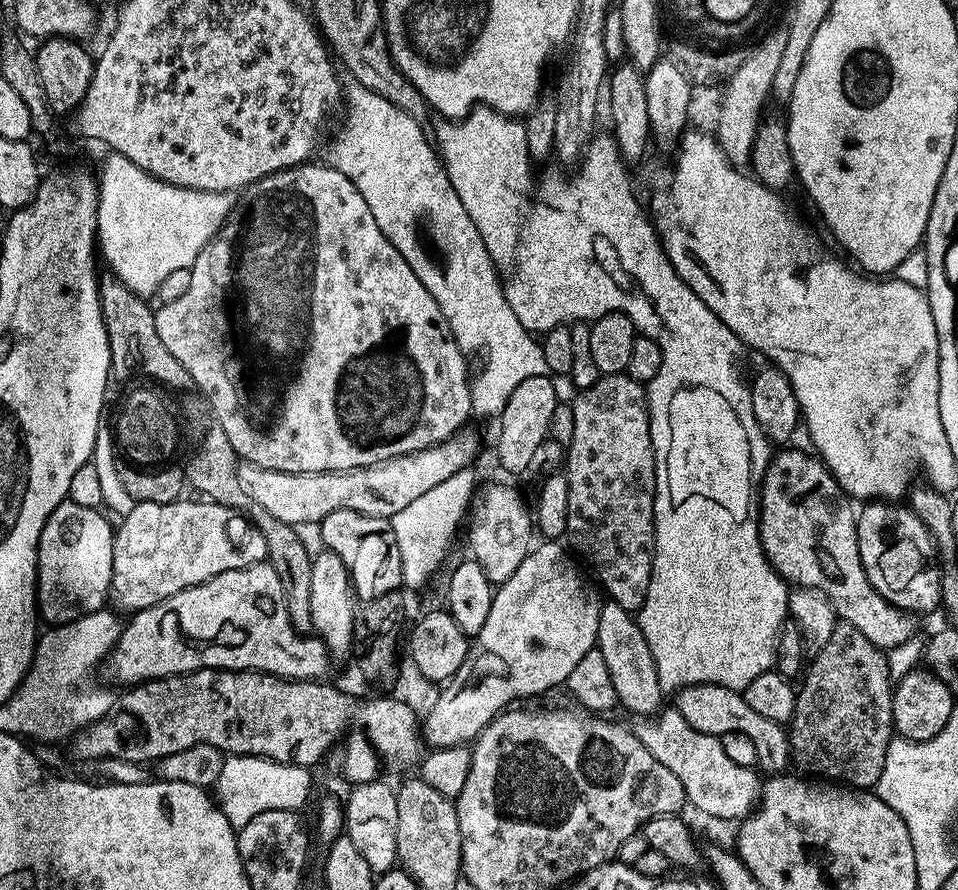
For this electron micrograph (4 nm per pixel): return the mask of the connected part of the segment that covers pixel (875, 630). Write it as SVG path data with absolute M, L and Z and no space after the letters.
M788 446L777 451L780 453L776 452L767 461L769 464L764 472L764 481L761 484L759 481L758 484L758 529L764 557L772 563L772 568L789 585L812 588L823 594L832 603L832 609L835 610L837 617L843 623L854 626L854 630L866 634L866 638L870 638L874 646L891 650L899 644L906 643L916 632L917 617L905 614L901 608L886 602L878 594L878 590L870 586L858 550L857 513L854 508L852 512L853 505L849 497L841 493L840 483L828 471L823 460L817 458L811 451L799 452L792 447Z

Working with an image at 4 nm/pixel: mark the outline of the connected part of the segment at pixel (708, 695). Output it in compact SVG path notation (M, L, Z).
M695 684L679 689L675 696L674 707L683 714L686 722L690 722L690 726L694 726L694 730L702 730L702 734L717 738L726 734L746 734L754 742L754 750L758 750L758 765L761 769L765 768L765 773L780 774L787 769L784 767L790 764L790 753L785 725L762 718L762 714L754 714L737 689L717 684Z

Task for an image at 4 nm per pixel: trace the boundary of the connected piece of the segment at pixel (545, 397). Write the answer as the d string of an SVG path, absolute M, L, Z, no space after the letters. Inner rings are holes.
M538 375L524 379L514 388L510 394L507 404L501 408L496 417L491 419L488 436L493 448L493 456L497 464L504 470L518 474L524 471L530 464L534 454L537 452L554 416L554 408L558 406L557 385L549 375Z

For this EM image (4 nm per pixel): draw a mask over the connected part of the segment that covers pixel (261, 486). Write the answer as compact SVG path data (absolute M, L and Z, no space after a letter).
M465 426L441 444L421 452L402 454L386 462L374 462L370 466L341 472L279 472L243 461L238 464L240 487L259 511L293 526L319 525L326 514L334 514L334 510L390 518L438 483L472 464L476 454L476 436L470 429Z

